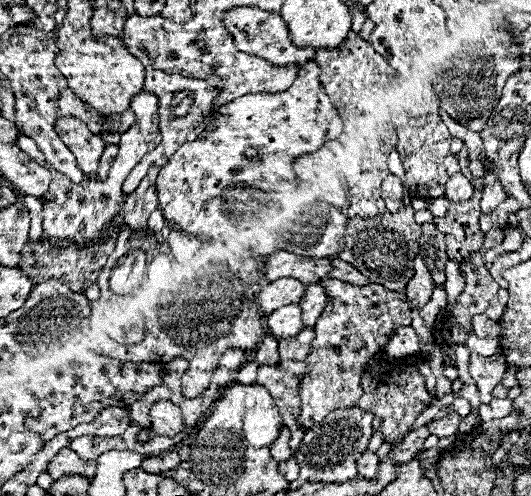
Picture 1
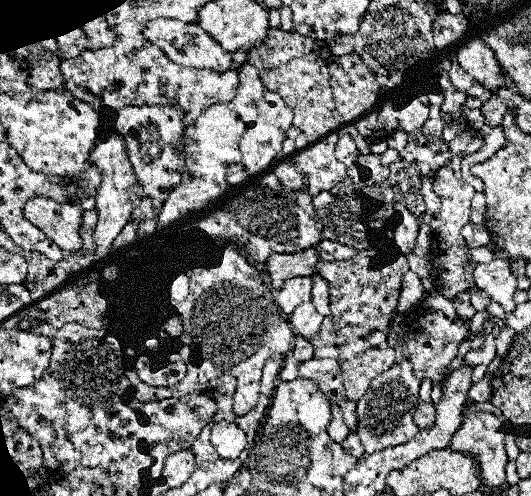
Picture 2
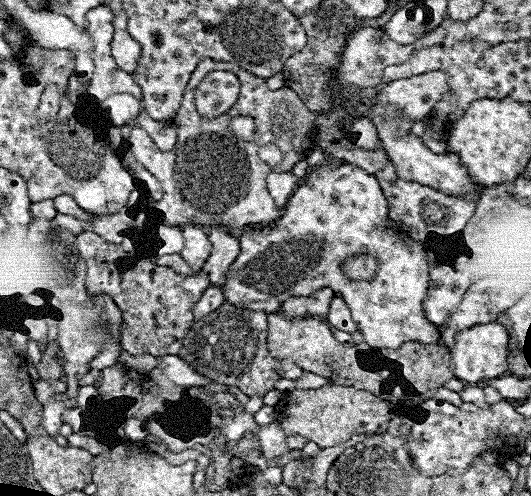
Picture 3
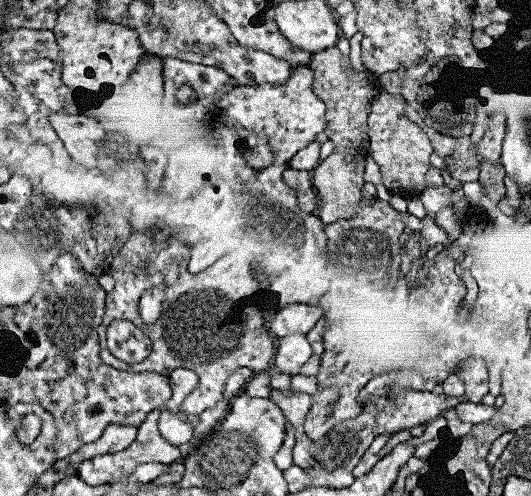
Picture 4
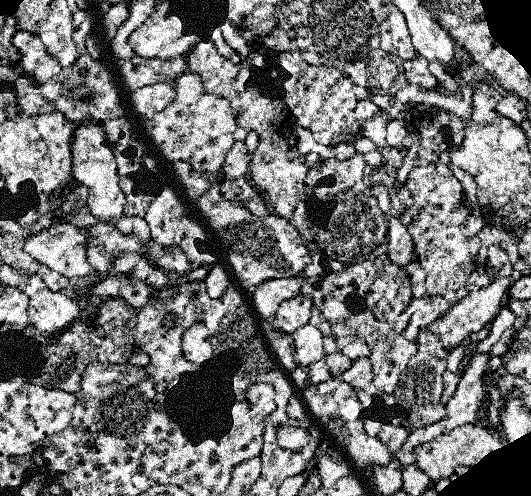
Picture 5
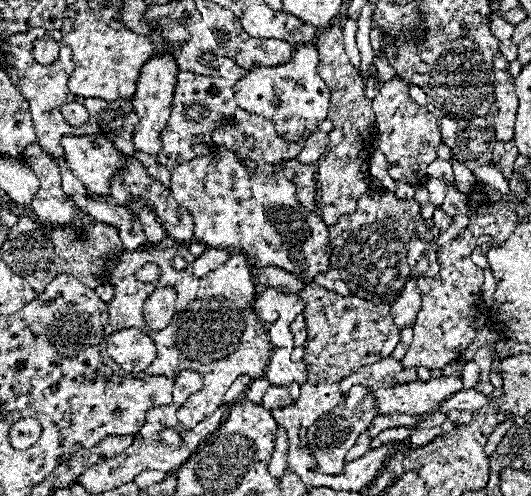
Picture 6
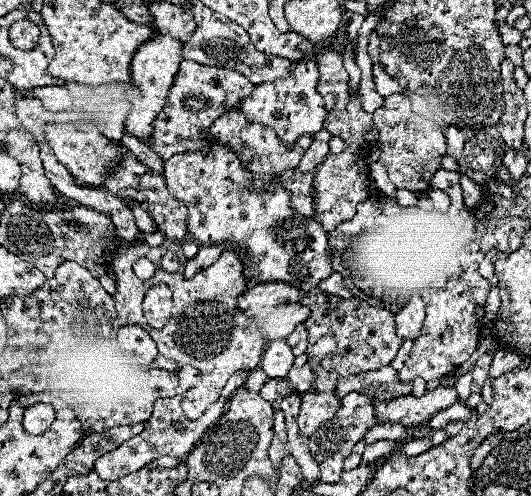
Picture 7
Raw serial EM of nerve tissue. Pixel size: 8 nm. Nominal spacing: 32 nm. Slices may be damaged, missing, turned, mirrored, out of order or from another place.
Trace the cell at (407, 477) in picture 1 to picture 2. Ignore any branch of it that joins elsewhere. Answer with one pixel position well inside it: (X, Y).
(482, 436)

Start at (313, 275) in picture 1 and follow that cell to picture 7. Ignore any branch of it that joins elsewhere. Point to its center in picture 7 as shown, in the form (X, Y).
(260, 301)

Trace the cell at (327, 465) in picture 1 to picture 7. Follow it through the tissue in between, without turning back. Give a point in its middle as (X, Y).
(356, 415)

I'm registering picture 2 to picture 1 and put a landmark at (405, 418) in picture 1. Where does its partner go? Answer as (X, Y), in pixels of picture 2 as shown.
(443, 359)

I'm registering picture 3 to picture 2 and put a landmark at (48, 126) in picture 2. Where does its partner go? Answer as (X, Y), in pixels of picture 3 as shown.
(501, 139)

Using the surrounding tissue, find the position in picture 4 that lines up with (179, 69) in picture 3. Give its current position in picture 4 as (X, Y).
(116, 381)

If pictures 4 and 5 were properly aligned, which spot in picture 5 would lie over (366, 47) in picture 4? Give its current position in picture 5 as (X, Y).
(235, 20)

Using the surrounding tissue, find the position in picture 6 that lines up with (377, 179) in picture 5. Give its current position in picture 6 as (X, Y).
(419, 233)

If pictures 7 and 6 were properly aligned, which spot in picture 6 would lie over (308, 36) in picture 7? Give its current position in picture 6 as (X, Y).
(308, 18)

